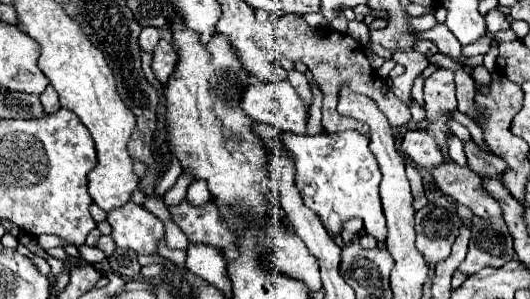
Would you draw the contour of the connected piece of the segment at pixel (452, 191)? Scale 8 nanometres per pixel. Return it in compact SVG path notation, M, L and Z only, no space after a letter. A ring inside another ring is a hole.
M443 161L435 167L429 167L429 171L445 195L469 207L477 217L501 217L499 203L481 187L481 177L469 167L463 169L453 161L451 165Z

